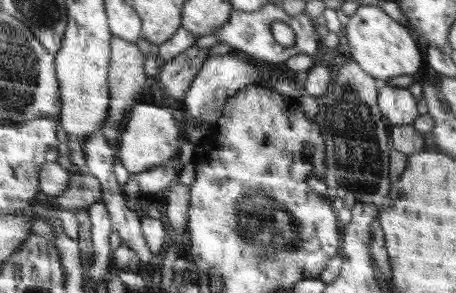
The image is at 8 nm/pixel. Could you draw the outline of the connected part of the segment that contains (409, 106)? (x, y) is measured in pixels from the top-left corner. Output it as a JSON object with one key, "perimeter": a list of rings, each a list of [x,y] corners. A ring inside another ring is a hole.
{"perimeter":[[[386,85],[379,89],[378,106],[390,125],[411,125],[420,115],[408,88]]]}

